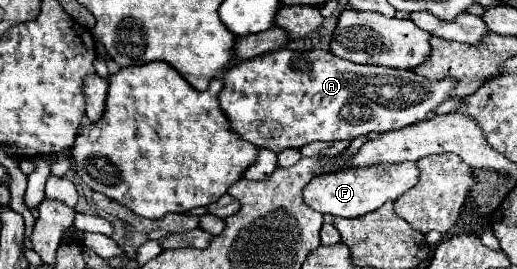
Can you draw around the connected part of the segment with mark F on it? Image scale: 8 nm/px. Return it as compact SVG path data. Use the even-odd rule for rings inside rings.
M400 163L400 165L378 165L364 167L362 171L336 171L326 173L318 179L312 179L306 185L304 199L310 207L320 213L330 213L336 217L362 217L388 201L396 201L408 189L418 183L418 167L416 163Z

